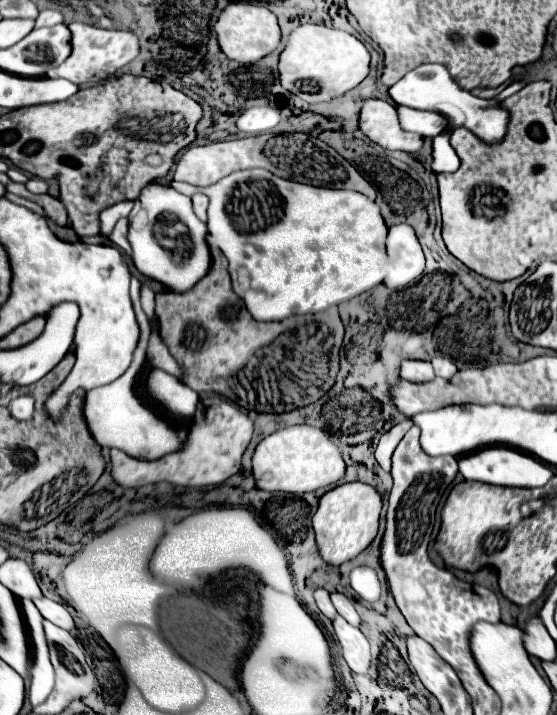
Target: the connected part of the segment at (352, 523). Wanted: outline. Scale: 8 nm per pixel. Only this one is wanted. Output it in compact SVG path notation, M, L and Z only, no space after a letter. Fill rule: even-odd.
M347 482L323 494L319 508L313 516L313 528L317 534L317 546L321 558L327 564L341 566L343 562L349 562L355 556L359 556L377 536L379 512L381 512L379 492L363 482Z

